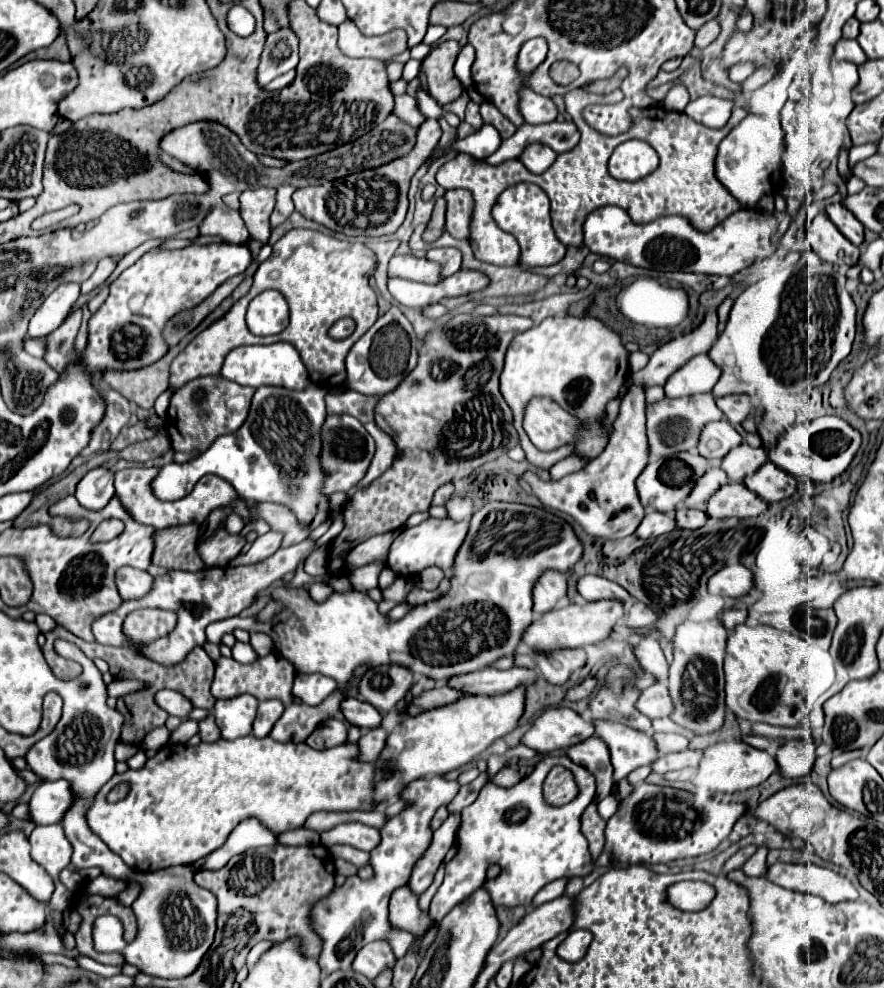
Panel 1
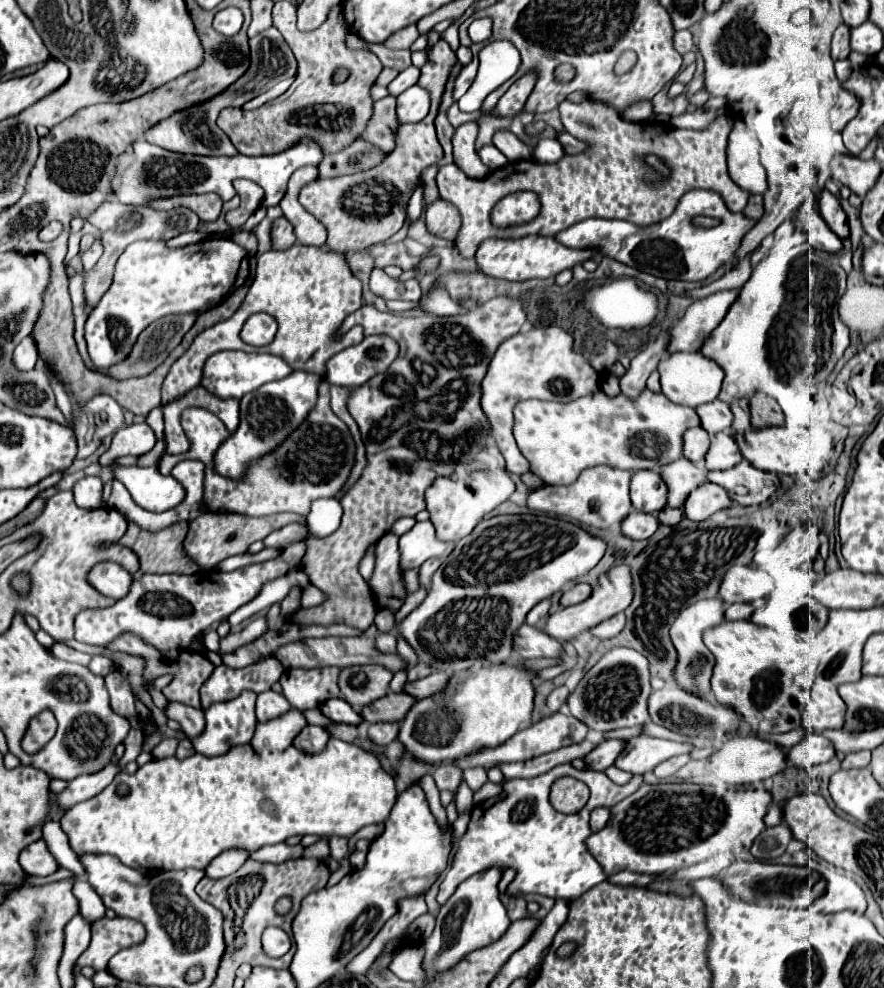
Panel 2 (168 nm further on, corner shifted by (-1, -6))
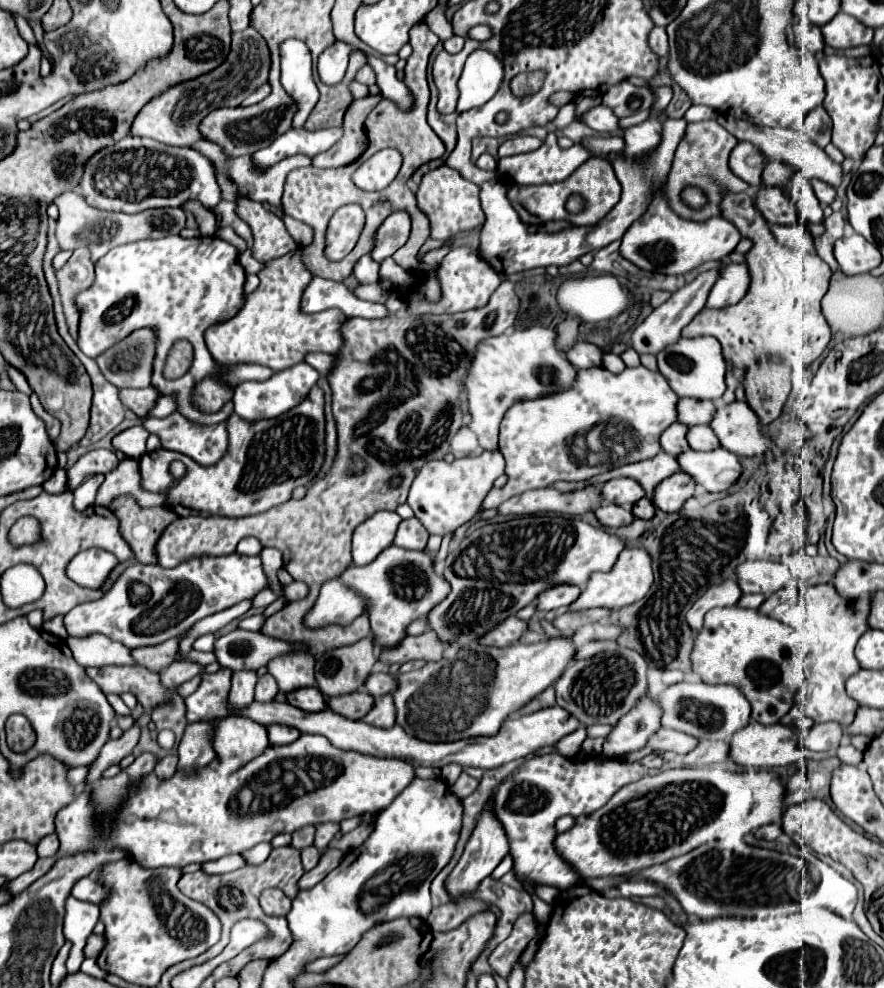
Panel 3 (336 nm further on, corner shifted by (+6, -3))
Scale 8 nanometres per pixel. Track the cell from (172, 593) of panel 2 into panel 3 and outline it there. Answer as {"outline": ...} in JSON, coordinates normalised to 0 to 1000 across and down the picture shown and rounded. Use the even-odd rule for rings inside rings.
{"outline":[[[265,559],[251,565],[219,565],[199,575],[152,571],[115,605],[84,613],[72,623],[72,634],[77,644],[84,646],[118,642],[149,658],[176,654],[208,642],[217,632],[242,619],[287,605],[301,593],[303,583],[294,563],[271,563]]]}

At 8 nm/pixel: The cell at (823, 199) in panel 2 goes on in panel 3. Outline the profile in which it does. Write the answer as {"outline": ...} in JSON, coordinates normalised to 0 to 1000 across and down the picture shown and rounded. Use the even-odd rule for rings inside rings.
{"outline":[[[903,174],[896,180],[894,186],[894,200],[898,202],[903,215],[907,215],[907,221],[916,227],[930,227],[932,225],[932,213],[928,202],[923,200],[919,186],[914,180],[903,178]]]}

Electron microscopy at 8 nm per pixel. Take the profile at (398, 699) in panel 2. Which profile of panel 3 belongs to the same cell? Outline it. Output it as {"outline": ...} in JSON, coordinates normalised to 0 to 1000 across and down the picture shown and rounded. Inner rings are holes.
{"outline":[[[400,700],[387,706],[373,706],[371,715],[396,729],[410,729],[423,715],[423,706],[416,700]]]}

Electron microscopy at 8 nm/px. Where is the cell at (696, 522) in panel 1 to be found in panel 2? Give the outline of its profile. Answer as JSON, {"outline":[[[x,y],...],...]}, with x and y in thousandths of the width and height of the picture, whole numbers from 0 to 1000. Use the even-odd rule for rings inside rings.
{"outline":[[[755,513],[755,515],[748,515],[748,521],[743,521],[743,525],[750,531],[766,531],[773,525],[773,519],[770,519],[770,515]]]}

